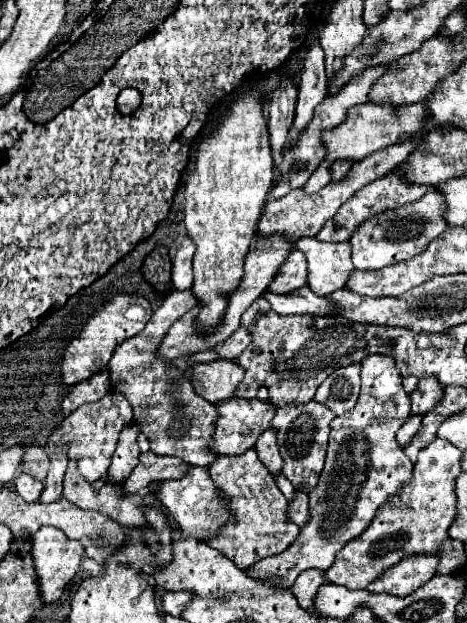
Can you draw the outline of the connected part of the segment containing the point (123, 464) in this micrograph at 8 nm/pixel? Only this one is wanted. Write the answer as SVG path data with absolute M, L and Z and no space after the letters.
M134 422L126 424L124 432L120 432L118 448L112 456L112 464L110 464L110 470L108 470L108 482L122 484L132 474L132 470L136 468L138 456L140 456L140 450L138 450L138 444L136 444L138 432L140 432L140 428L136 428Z

